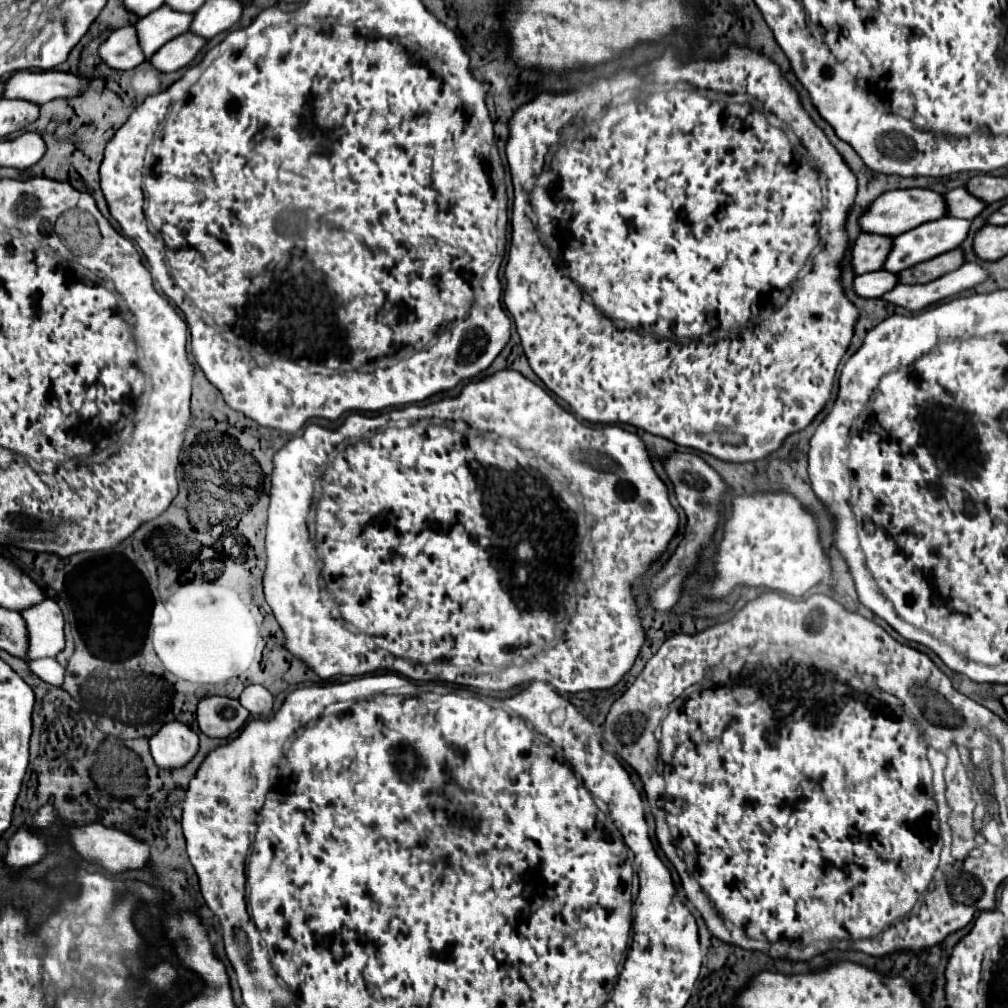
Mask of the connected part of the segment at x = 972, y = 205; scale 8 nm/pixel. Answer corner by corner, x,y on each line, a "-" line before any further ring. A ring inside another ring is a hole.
964,187
948,191
944,195
944,199
946,199
946,207
950,207
948,215
950,217
960,217
960,219
974,219
986,207
982,201
978,201
974,195
970,195

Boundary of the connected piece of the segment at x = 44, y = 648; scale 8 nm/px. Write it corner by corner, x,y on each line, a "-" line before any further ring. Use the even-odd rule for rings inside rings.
52,599
20,611
28,629
28,657
56,657
64,649
62,611

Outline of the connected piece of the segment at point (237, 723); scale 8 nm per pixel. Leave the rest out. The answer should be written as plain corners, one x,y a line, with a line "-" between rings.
204,697
196,707
196,721
204,735
208,737
230,737
238,731
246,719
248,711
240,705
238,699
228,697

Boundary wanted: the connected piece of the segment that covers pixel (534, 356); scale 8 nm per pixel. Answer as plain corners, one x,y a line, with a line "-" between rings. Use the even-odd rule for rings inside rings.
732,45
732,47
730,47
730,51
728,51
728,55
726,55
726,59
722,59
722,61
696,61
696,63
686,63
686,65
682,65
682,63
680,63
680,61
678,61
678,59
676,59
676,57
674,57
674,51
672,51
672,49
668,49
668,51
666,51
666,53
664,53
664,55
662,55
662,56
661,56
661,57
659,57
659,58
658,58
658,59
656,59
656,60
654,60
654,61
652,61
652,62
651,62
651,63
650,63
650,64
645,64
645,65
643,65
643,66
641,66
641,67
639,67
639,68
638,68
638,71
636,71
636,73
630,73
630,71
620,71
620,73
618,73
618,75
614,75
614,77
610,77
610,79
600,79
600,81
594,81
594,83
592,83
592,85
582,85
582,87
580,87
580,89
574,89
574,91
570,91
570,93
566,93
566,95
552,95
552,93
540,93
540,95
538,95
538,97
536,97
536,99
534,99
534,101
530,101
530,103
526,103
526,105
522,105
522,107
520,107
520,109
518,109
518,111
516,111
516,115
514,115
514,117
512,117
512,119
510,119
510,139
508,139
508,145
506,145
506,157
507,157
507,161
508,161
508,165
509,165
509,169
510,169
510,173
511,173
511,178
512,178
512,184
513,184
513,188
514,188
514,202
513,202
513,208
512,208
512,218
511,218
511,223
512,223
512,232
511,232
511,240
510,240
510,246
509,246
509,251
508,251
508,263
506,263
506,293
504,293
504,305
506,305
506,309
508,309
508,313
510,313
510,315
512,315
512,319
514,319
514,323
516,323
516,329
518,329
518,333
520,333
520,339
522,339
522,347
524,347
524,353
526,353
526,357
528,357
528,363
530,363
530,367
532,367
532,371
534,371
534,373
536,373
536,375
538,375
538,377
540,377
540,379
542,379
542,383
544,383
544,385
546,385
546,387
548,387
548,389
550,389
550,391
552,391
552,393
556,393
556,395
558,395
558,397
560,397
560,399
564,399
564,401
566,401
566,403
568,403
568,405
570,405
570,407
572,407
572,411
574,411
574,413
578,413
578,415
580,415
580,417
582,417
582,419
586,419
586,421
590,421
590,423
628,423
628,425
634,425
634,427
638,427
638,429
644,429
644,431
648,431
648,433
652,433
652,435
658,435
658,437
666,437
666,439
670,439
670,441
674,441
674,443
676,443
676,445
680,445
680,447
690,447
690,449
696,449
696,451
702,451
702,453
708,453
708,455
714,455
714,457
718,457
718,459
722,459
722,461
734,461
734,463
744,463
744,461
756,461
756,459
762,459
762,457
766,457
766,455
770,455
770,453
772,453
772,451
776,451
776,449
778,449
778,447
780,447
780,445
782,445
782,441
784,441
784,439
786,439
786,437
788,437
788,435
790,435
790,433
796,433
796,431
800,431
800,429
804,429
804,427
806,427
806,425
808,425
808,423
810,423
810,421
812,421
812,419
814,419
814,417
816,417
816,415
818,415
818,413
820,413
820,409
822,409
822,407
824,407
824,403
826,403
826,401
828,401
828,399
830,399
830,391
832,391
832,383
834,383
834,373
836,373
836,367
838,367
838,361
840,361
840,359
842,359
842,355
844,355
844,353
846,353
846,349
848,349
848,345
850,345
850,341
852,341
852,335
854,335
854,323
856,323
856,319
858,319
858,309
856,309
856,307
854,307
854,303
850,303
850,301
848,301
848,299
846,299
846,295
844,295
844,291
842,291
842,289
840,289
840,267
838,267
838,263
840,263
840,259
842,259
842,257
844,257
844,251
846,251
846,247
848,247
848,239
846,239
846,233
844,233
844,221
846,221
846,219
847,219
847,216
848,216
848,213
849,213
849,212
850,212
850,209
852,209
852,207
853,207
853,204
854,204
854,199
855,199
855,196
856,196
856,193
857,193
857,179
856,179
856,177
855,177
855,175
854,175
854,173
852,173
852,171
850,171
850,169
848,169
848,165
846,165
846,163
844,163
844,159
842,159
842,157
840,157
840,155
838,155
838,153
836,153
836,149
834,149
834,147
832,147
832,145
830,145
830,141
828,141
828,139
826,139
826,135
824,135
824,133
822,133
822,131
820,131
820,129
818,129
818,127
814,127
814,123
812,123
812,119
810,119
810,115
808,115
808,113
806,113
806,109
804,109
804,107
802,107
802,103
800,103
800,99
798,99
798,93
796,93
796,91
794,91
794,89
792,89
792,85
790,85
790,83
788,83
788,81
786,81
786,79
784,79
784,77
782,77
782,73
780,73
780,67
778,67
778,65
776,65
776,63
772,63
772,61
770,61
770,59
768,59
768,57
764,57
764,55
760,55
760,53
756,53
756,51
750,51
750,49
746,49
746,47
736,47
736,45
-
735,95
750,95
750,97
756,97
756,99
758,99
758,101
760,101
760,103
762,103
762,105
764,105
764,111
762,111
762,113
764,113
764,115
762,115
762,119
760,119
760,123
756,123
756,119
754,119
754,115
760,115
760,113
752,113
752,109
750,109
750,107
748,107
748,105
738,105
738,103
732,103
732,101
731,101
731,97
733,97
733,98
735,98
-
766,115
776,115
776,117
778,117
778,119
782,119
782,121
786,121
786,123
790,123
790,125
792,125
792,131
794,131
794,133
796,133
796,135
798,135
798,139
802,139
802,141
800,141
800,145
802,145
802,143
804,143
804,145
802,145
802,147
804,147
804,151
806,151
806,153
808,153
808,155
810,155
810,157
806,157
806,155
804,155
804,153
802,153
802,151
796,151
796,149
794,149
794,147
792,147
792,145
790,145
790,143
788,143
788,137
786,137
786,133
784,133
784,131
782,131
782,129
774,129
774,127
770,127
770,125
768,125
768,123
766,123
-
550,151
552,151
552,152
553,152
553,155
554,155
554,156
555,156
555,157
554,157
554,159
552,159
552,169
550,169
550,181
548,181
548,185
544,185
544,187
534,187
534,184
535,184
535,178
536,178
536,176
537,176
537,175
539,175
539,174
540,174
540,173
541,173
541,172
543,172
543,171
544,171
544,170
545,170
545,169
547,169
547,168
548,168
548,167
547,167
547,166
546,166
546,155
548,155
548,153
550,153
-
534,213
536,213
536,217
538,217
538,231
540,231
540,233
546,233
546,235
548,235
548,237
552,237
552,247
554,247
554,249
556,249
556,251
558,251
558,261
556,261
556,259
552,259
552,255
550,255
550,253
548,253
548,247
544,247
544,245
542,245
542,241
540,241
540,237
538,237
538,231
536,231
536,224
535,224
535,222
534,222
534,220
533,220
533,218
532,218
532,219
531,219
531,218
530,218
530,214
534,214
-
556,225
560,225
560,227
562,227
562,229
564,229
564,231
566,231
566,233
568,233
568,245
564,245
564,249
562,249
562,255
560,255
560,247
558,247
558,243
556,243
556,239
554,239
554,229
556,229
-
818,245
820,245
820,246
821,246
821,250
820,250
820,253
818,253
818,255
814,255
814,259
812,259
812,255
810,255
810,253
812,253
812,249
814,249
814,247
818,247
-
810,259
812,259
812,269
810,269
810,271
808,271
808,273
806,273
806,275
804,275
804,279
798,279
798,271
802,271
802,267
804,267
804,265
806,265
806,263
808,263
808,261
810,261
-
570,279
572,279
572,281
574,281
574,283
576,283
576,285
578,285
578,287
570,287
-
786,285
790,285
790,287
794,287
794,289
792,289
792,295
790,295
790,299
788,299
788,301
786,301
786,303
782,303
782,305
780,305
780,311
778,311
778,309
776,309
776,307
774,307
774,309
772,309
772,311
770,311
770,313
768,313
768,317
766,317
766,319
762,319
762,321
760,321
760,323
758,323
758,325
750,325
750,327
746,327
746,325
748,325
748,321
754,321
754,317
756,317
756,315
758,315
758,313
760,313
760,303
764,303
764,299
766,299
766,295
768,295
768,293
772,293
772,291
780,291
780,289
784,289
784,287
786,287
-
712,325
714,325
714,327
724,327
724,329
738,329
738,327
746,327
746,329
744,329
744,330
742,330
742,333
740,333
740,335
738,335
738,338
735,338
735,339
732,339
732,340
716,340
716,341
714,341
714,343
704,343
704,341
700,341
700,343
694,343
694,341
690,341
690,343
684,343
684,345
680,345
680,343
676,343
676,341
674,341
674,337
680,337
680,339
698,339
698,337
702,337
702,335
708,335
708,333
710,333
710,329
712,329

